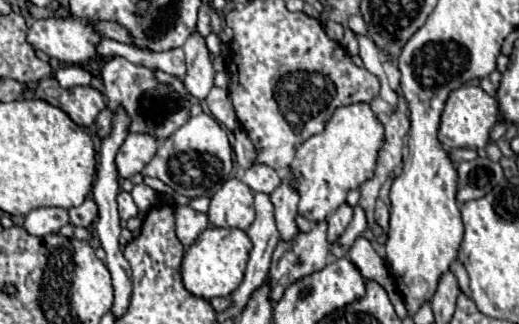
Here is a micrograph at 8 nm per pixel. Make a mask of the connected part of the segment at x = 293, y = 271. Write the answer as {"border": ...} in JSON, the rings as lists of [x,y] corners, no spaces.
{"border":[[[317,223],[311,233],[299,233],[293,241],[279,241],[271,259],[271,267],[269,267],[269,275],[267,275],[267,283],[269,283],[269,297],[273,303],[277,303],[281,299],[281,295],[285,293],[285,287],[289,287],[291,283],[295,283],[297,279],[303,279],[305,275],[311,275],[313,271],[319,271],[321,267],[325,267],[327,257],[329,257],[329,241],[327,241],[327,223]]]}

